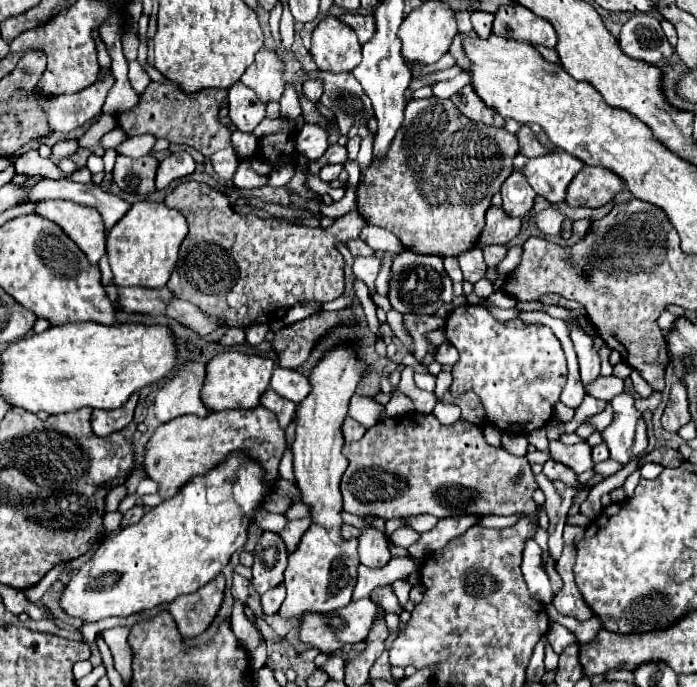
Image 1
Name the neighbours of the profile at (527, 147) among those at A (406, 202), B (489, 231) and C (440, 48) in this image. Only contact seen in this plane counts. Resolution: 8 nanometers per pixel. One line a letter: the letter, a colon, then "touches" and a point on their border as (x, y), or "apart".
A: touches (518, 144)
B: apart
C: apart

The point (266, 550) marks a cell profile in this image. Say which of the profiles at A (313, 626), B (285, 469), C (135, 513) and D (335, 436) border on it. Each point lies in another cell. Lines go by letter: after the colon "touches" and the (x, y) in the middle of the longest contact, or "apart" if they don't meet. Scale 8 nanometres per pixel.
A: apart
B: apart
C: apart
D: touches (285, 568)

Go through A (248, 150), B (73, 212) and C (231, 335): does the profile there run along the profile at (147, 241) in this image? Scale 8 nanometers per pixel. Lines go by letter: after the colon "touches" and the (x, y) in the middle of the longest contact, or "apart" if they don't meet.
A: apart
B: touches (106, 243)
C: apart

